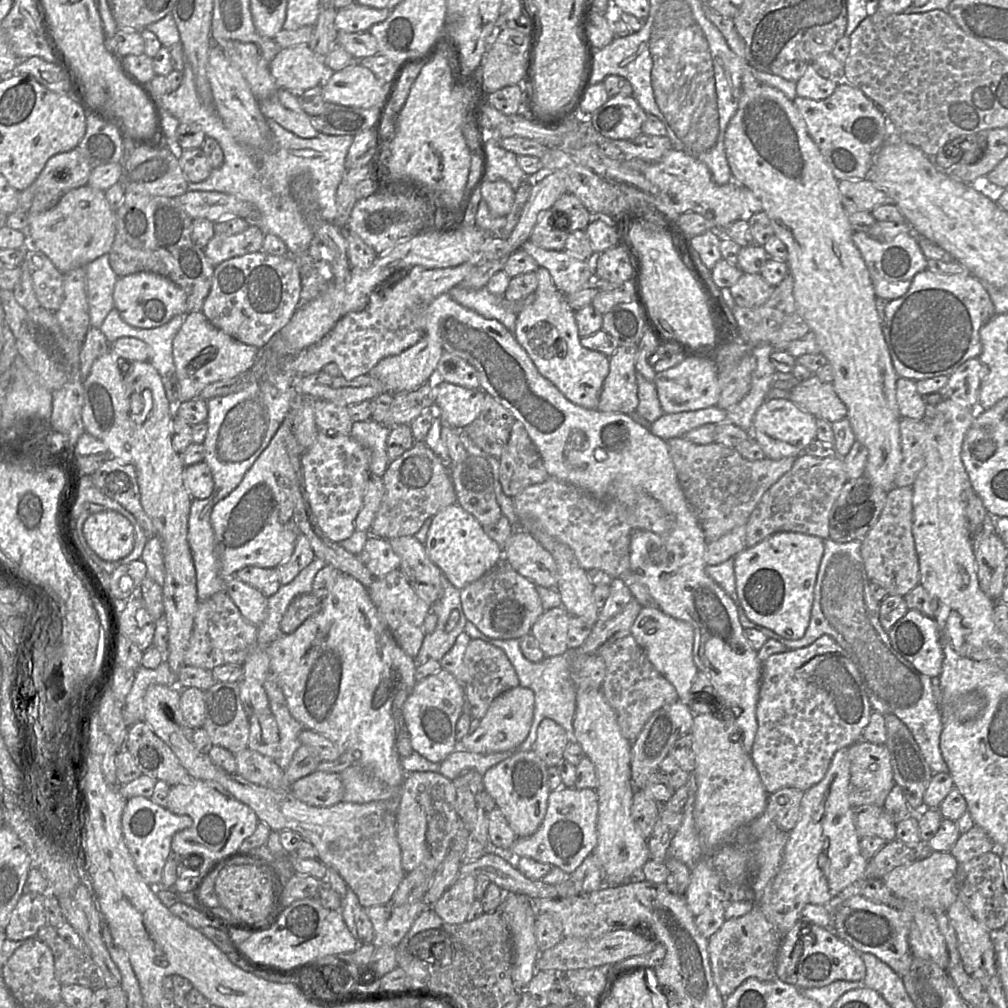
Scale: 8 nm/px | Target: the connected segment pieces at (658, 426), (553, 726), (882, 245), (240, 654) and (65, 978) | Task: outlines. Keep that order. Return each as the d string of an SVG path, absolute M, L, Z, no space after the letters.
M716 405L696 411L663 413L650 424L649 431L654 436L667 441L671 438L681 438L688 431L705 424L720 424L726 421L726 411Z
M544 719L537 731L532 751L548 766L556 767L565 761L563 752L569 739L562 726L550 719Z
M854 231L852 239L866 264L878 298L889 301L900 298L908 291L913 277L928 267L928 260L913 231L900 234L891 241L875 240L867 233Z
M225 590L200 600L183 653L185 665L212 668L225 664L243 664L258 644L257 626L248 622Z
M44 926L33 938L51 949L55 976L62 985L78 984L93 990L105 987L101 971L89 953L73 946L57 929Z

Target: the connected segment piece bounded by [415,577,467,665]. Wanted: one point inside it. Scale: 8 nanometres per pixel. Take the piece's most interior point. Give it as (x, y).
(451, 619)

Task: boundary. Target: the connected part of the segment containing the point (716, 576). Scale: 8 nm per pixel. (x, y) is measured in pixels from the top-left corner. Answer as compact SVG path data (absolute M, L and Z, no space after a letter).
M824 539L824 554L817 573L809 625L804 636L797 640L788 640L747 618L739 605L736 593L734 557L718 565L707 565L705 570L737 604L739 621L744 629L756 629L767 638L782 643L788 650L807 647L822 635L831 636L854 663L872 711L882 715L895 715L910 730L933 773L947 773L949 769L940 750L943 717L935 696L933 681L893 649L889 634L879 620L880 603L874 599L870 591L870 580L864 568L861 545L862 540L838 543Z

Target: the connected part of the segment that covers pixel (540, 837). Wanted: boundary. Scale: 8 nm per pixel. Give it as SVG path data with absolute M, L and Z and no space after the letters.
M593 789L553 790L548 796L547 811L538 830L526 838L518 838L509 849L492 847L492 852L509 860L526 856L560 868L566 875L574 872L597 844L598 797Z

